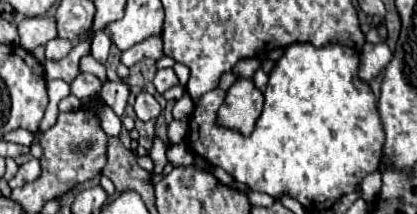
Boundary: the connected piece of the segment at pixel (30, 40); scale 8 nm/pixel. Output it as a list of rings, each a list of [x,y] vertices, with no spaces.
[[[42,16],[42,18],[24,18],[18,24],[20,34],[20,46],[26,46],[26,50],[34,50],[40,44],[46,44],[48,40],[58,36],[56,30],[56,18],[54,16]]]

